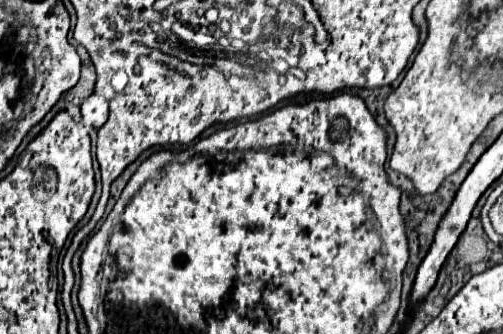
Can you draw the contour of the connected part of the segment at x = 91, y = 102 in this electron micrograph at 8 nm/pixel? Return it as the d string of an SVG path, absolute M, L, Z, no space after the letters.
M88 96L82 106L80 106L80 112L82 112L82 122L88 126L88 128L94 128L98 130L100 126L106 124L108 120L108 102L102 98L102 96Z

